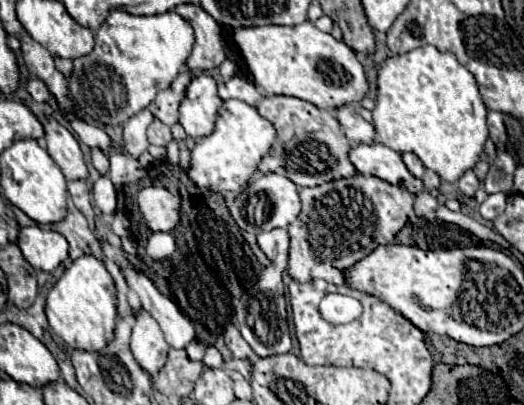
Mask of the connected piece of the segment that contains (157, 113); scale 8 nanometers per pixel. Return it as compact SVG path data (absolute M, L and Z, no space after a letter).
M181 72L171 82L169 88L159 92L159 96L149 106L157 120L161 120L167 126L173 126L175 122L179 122L179 104L181 104L183 96L185 96L185 90L187 90L189 82L191 82L191 72Z

